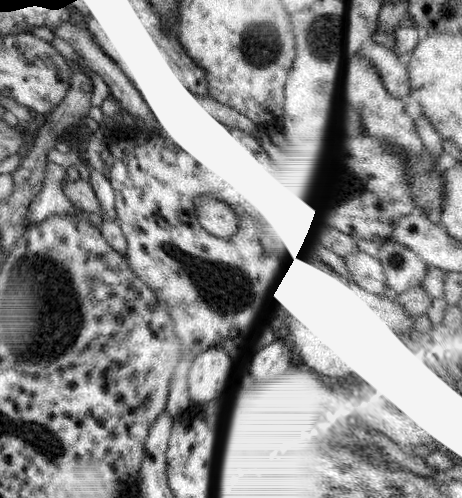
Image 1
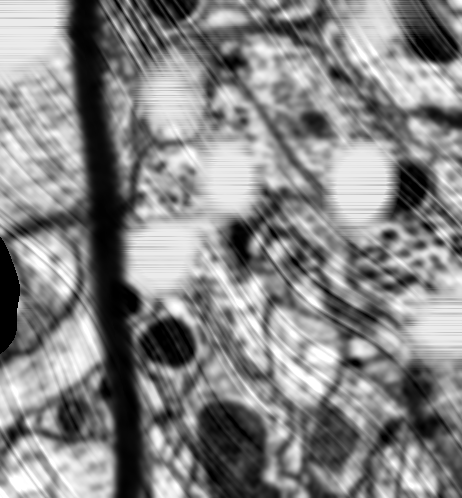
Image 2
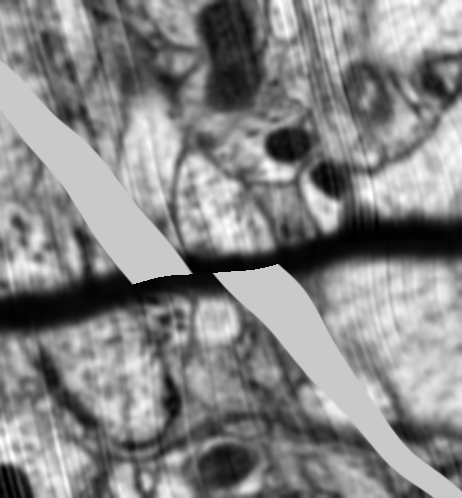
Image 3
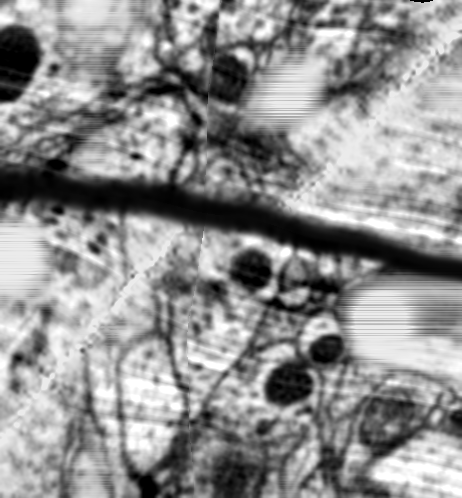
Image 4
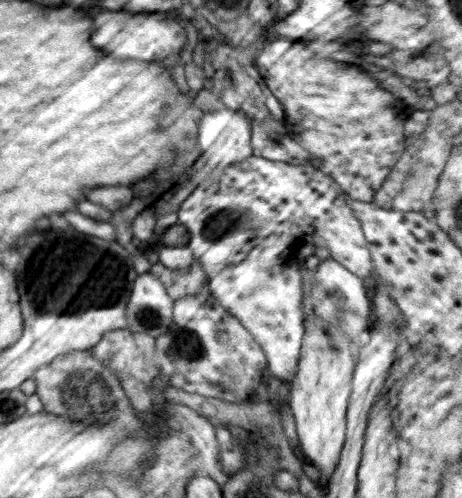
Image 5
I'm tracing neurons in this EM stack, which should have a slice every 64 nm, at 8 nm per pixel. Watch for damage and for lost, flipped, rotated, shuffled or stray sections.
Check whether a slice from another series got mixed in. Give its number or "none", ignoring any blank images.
1

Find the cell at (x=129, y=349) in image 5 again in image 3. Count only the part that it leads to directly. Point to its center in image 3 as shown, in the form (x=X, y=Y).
(x=359, y=146)

